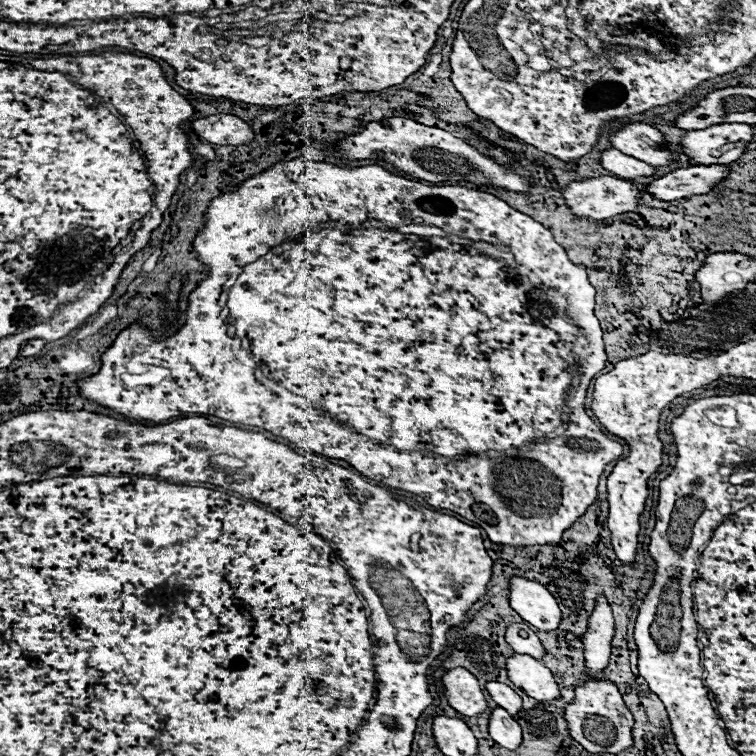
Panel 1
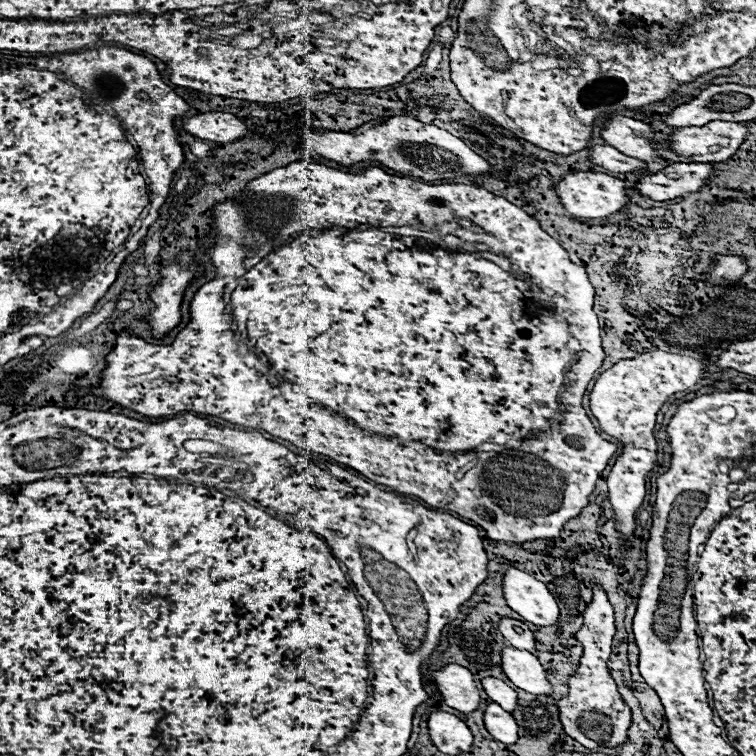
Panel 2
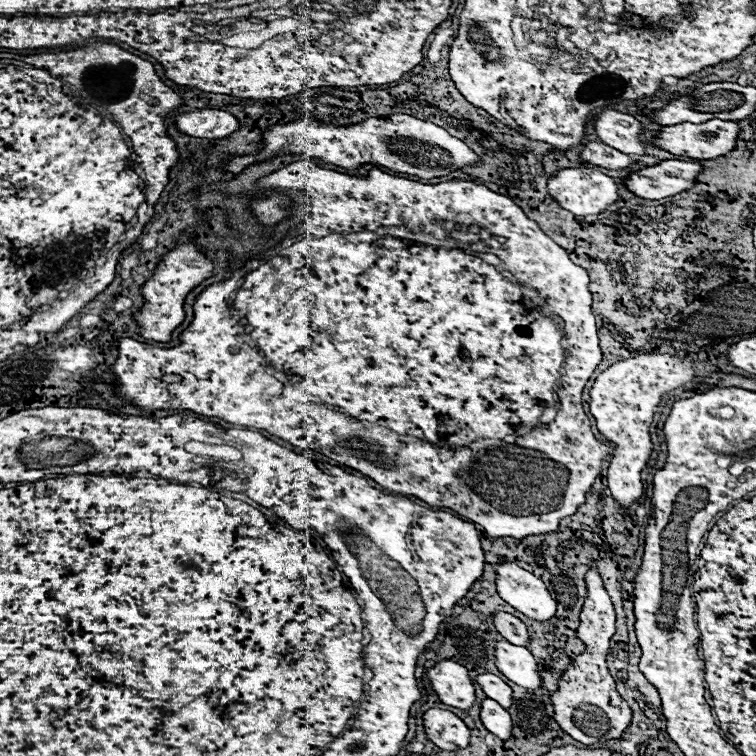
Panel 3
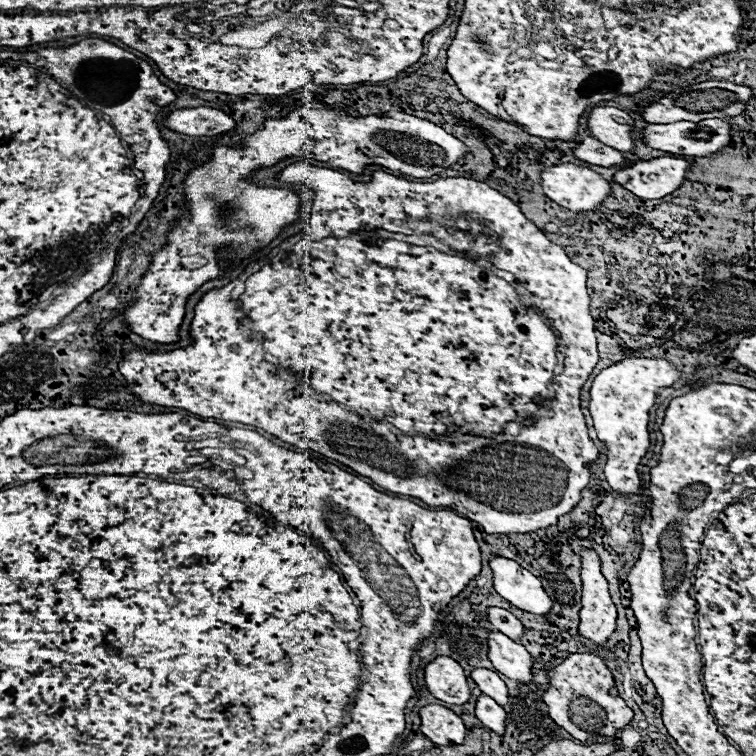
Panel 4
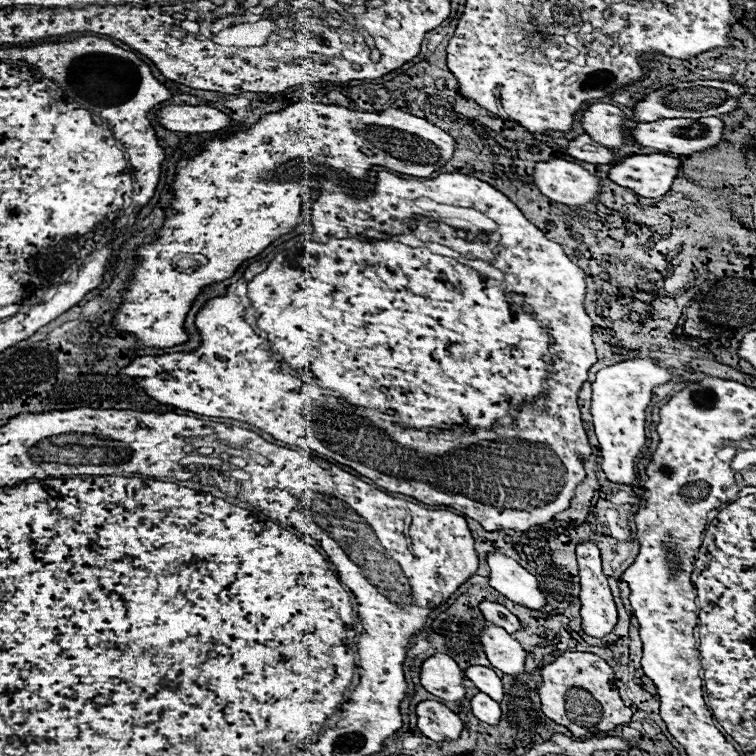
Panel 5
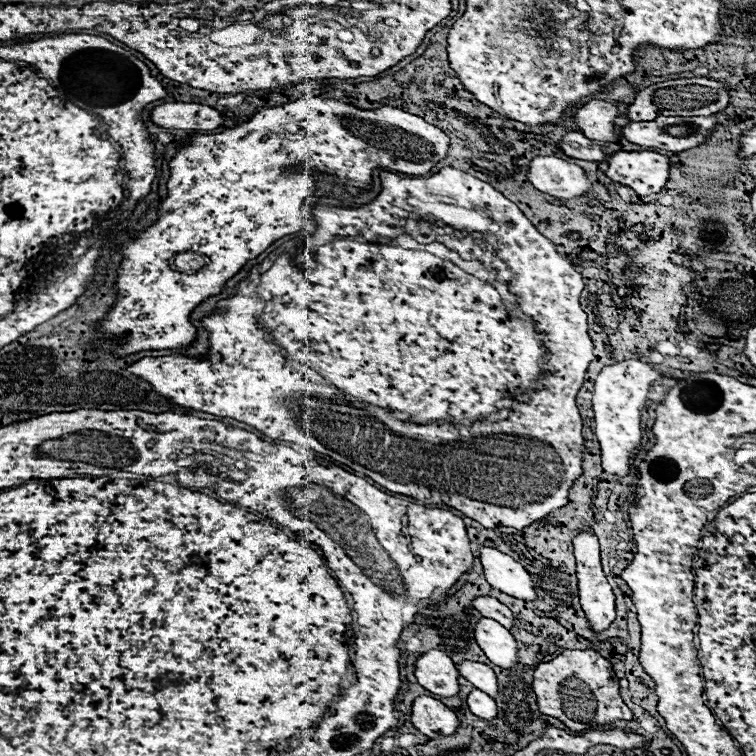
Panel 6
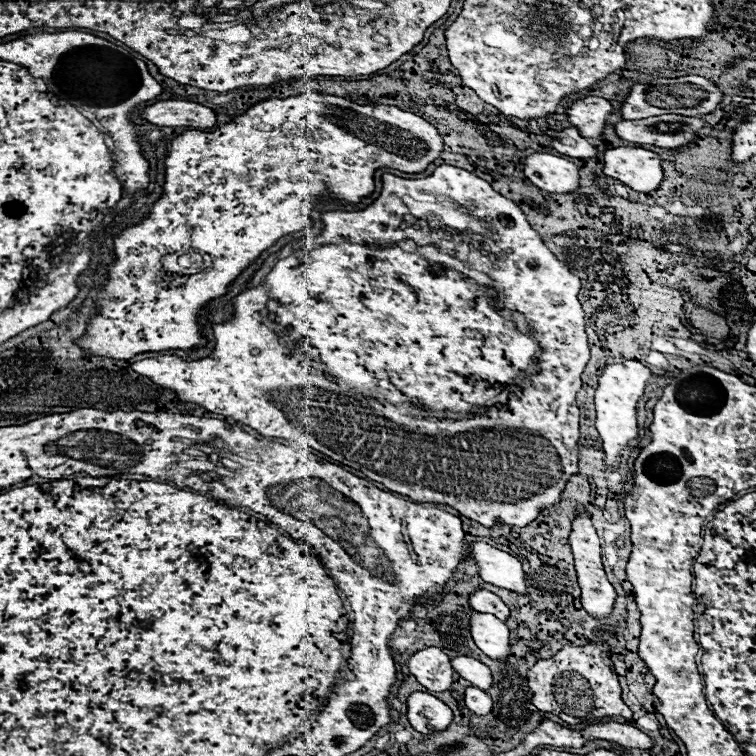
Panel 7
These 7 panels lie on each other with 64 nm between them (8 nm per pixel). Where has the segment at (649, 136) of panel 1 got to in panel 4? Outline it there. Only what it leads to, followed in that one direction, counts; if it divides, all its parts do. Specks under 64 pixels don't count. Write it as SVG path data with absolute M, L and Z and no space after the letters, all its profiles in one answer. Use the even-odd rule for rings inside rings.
M596 106L588 116L588 130L592 136L620 152L630 152L634 148L630 138L632 124L634 120L626 112L612 106Z

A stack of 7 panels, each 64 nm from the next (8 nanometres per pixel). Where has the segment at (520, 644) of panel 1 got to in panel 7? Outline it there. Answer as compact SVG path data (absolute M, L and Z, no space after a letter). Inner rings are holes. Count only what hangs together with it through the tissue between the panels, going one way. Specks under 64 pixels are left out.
M476 590L476 592L472 592L472 594L470 594L470 606L472 606L474 610L478 610L478 612L494 614L494 616L498 616L500 620L506 620L508 614L510 614L508 606L506 606L496 594L492 594L492 592L488 592L488 590Z

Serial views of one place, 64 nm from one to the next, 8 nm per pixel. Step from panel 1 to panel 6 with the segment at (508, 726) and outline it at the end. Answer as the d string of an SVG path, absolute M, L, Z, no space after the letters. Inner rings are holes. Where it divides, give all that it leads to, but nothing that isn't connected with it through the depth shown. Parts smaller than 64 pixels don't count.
M476 688L468 694L466 702L468 702L468 708L472 710L472 714L476 714L478 718L488 720L488 718L496 716L496 702L488 694L484 694L484 692L476 690Z

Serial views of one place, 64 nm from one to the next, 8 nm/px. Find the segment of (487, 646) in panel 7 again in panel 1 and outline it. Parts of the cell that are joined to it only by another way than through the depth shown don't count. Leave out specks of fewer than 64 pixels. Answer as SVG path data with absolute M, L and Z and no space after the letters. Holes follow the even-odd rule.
M510 654L506 660L506 672L520 690L538 702L560 698L560 690L552 678L552 672L540 660L528 654Z

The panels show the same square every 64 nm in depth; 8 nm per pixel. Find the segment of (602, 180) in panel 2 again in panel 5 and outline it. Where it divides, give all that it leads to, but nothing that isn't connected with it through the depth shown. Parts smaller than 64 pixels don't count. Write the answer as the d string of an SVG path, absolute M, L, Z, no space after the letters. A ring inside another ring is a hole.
M562 158L536 162L534 184L550 200L568 206L582 206L592 202L600 190L596 176L592 176L582 166Z

